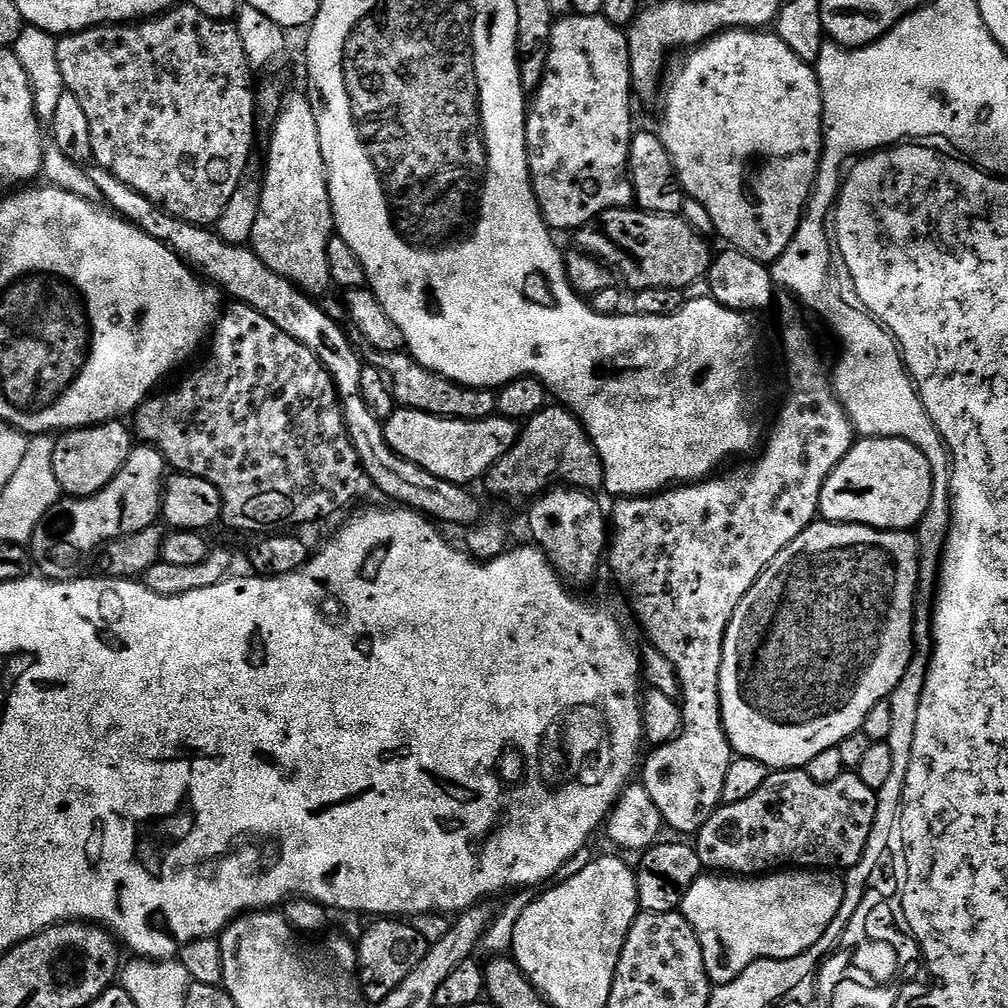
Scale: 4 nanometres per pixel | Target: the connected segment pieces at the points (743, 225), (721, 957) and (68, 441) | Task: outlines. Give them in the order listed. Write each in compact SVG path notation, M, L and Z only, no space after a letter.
M733 28L719 32L712 39L696 45L685 56L688 57L685 58L684 64L677 66L672 81L670 76L662 96L664 117L660 120L660 128L658 127L660 140L674 162L676 176L685 193L691 199L702 202L702 206L706 206L715 235L720 235L725 240L723 242L725 245L750 254L750 258L771 266L796 237L800 219L804 216L808 202L812 198L812 190L816 186L816 176L820 173L820 159L824 153L824 103L816 69L802 58L798 58L798 54L794 54L794 50L790 50L790 46L786 46L786 42L782 42L782 38L772 30Z
M777 870L751 878L702 874L690 886L679 911L702 942L708 979L719 986L734 982L754 962L789 960L819 944L843 901L843 879L832 870Z
M119 419L107 420L89 428L73 428L56 440L54 446L54 473L65 497L93 496L98 494L122 470L134 447L134 432Z

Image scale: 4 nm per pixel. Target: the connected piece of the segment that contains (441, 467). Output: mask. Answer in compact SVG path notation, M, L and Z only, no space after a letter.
M397 407L388 419L383 421L386 442L402 458L465 486L471 480L487 477L488 471L512 449L518 435L518 424L499 414L484 420L451 420L434 414L419 412L413 408Z

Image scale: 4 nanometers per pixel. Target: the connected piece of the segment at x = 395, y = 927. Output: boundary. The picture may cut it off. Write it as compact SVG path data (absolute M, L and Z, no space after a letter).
M380 918L369 924L372 925L361 934L356 944L358 983L365 1001L379 1006L387 996L394 994L394 990L398 990L398 986L402 986L402 982L406 982L406 974L422 962L430 945L411 923L403 919Z

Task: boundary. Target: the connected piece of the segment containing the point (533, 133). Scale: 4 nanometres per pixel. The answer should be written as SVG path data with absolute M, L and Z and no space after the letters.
M569 14L559 17L553 23L552 33L548 39L548 57L544 67L544 75L540 77L540 85L534 89L536 101L531 101L528 113L528 125L526 126L526 146L528 147L528 169L532 175L532 189L536 195L536 201L540 203L540 212L548 227L553 230L569 228L575 230L581 228L586 222L595 220L606 210L611 208L626 208L633 203L632 178L628 174L628 159L630 158L630 146L634 135L632 128L632 71L630 70L630 46L628 45L628 33L623 27L610 22L604 15L581 16Z

